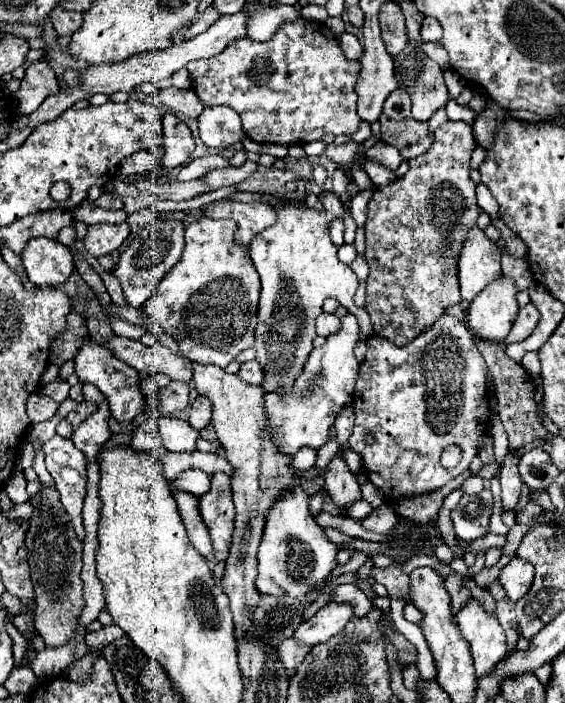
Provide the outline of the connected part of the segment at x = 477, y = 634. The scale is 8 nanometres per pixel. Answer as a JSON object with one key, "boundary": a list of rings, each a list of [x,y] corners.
{"boundary":[[[471,597],[455,617],[459,623],[461,635],[471,645],[477,677],[489,675],[489,671],[497,667],[499,659],[505,659],[507,655],[505,631],[499,625],[497,615],[489,613],[475,597]]]}

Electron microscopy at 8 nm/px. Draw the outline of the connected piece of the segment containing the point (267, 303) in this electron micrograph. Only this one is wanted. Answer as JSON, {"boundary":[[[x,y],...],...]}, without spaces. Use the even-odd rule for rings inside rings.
{"boundary":[[[263,191],[263,199],[277,213],[273,227],[257,233],[251,243],[251,259],[261,277],[261,299],[257,311],[257,337],[255,337],[255,359],[265,369],[263,391],[279,391],[287,383],[291,385],[301,373],[309,353],[313,351],[315,317],[321,313],[325,299],[337,299],[343,307],[353,313],[360,326],[361,340],[373,334],[373,325],[364,308],[353,303],[357,291],[357,275],[349,265],[337,259],[337,245],[329,237],[331,221],[335,219],[329,211],[315,211],[307,205],[293,205],[283,201],[277,193]]]}

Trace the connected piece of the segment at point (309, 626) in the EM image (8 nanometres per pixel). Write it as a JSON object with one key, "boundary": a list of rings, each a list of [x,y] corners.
{"boundary":[[[329,603],[295,631],[295,639],[309,645],[323,643],[333,635],[337,635],[353,617],[355,617],[355,611],[351,603]]]}

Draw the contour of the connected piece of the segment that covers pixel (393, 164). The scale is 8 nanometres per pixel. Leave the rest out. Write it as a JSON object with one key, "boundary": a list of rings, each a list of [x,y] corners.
{"boundary":[[[379,141],[377,145],[373,145],[365,155],[371,157],[371,159],[375,159],[375,161],[379,161],[379,163],[383,163],[391,171],[395,171],[401,165],[401,161],[403,161],[401,153],[395,147],[383,143],[383,141]]]}

